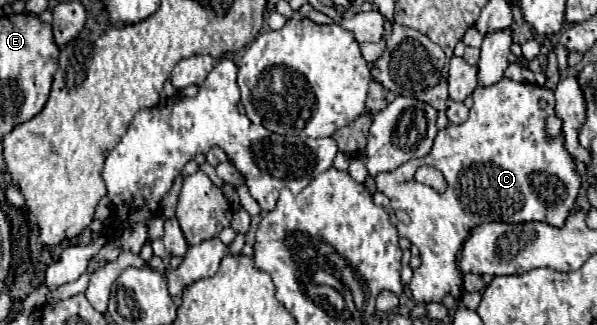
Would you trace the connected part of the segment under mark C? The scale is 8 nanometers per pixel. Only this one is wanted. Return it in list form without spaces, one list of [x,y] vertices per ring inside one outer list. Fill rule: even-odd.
[[[500,79],[488,87],[476,87],[474,105],[470,109],[470,117],[454,125],[450,123],[446,129],[438,131],[434,139],[432,151],[422,159],[410,159],[394,171],[376,175],[376,187],[390,199],[390,207],[394,211],[392,223],[398,227],[400,235],[412,241],[418,247],[422,265],[414,271],[410,281],[412,297],[420,301],[442,301],[446,295],[460,299],[462,295],[462,273],[456,265],[456,255],[476,225],[502,221],[502,223],[524,223],[524,221],[546,221],[554,227],[562,227],[568,213],[574,209],[574,201],[580,189],[580,175],[576,171],[572,155],[566,151],[564,137],[548,137],[546,133],[546,117],[554,115],[554,93],[546,87],[534,87],[528,83],[516,83],[512,79]],[[430,165],[440,171],[446,179],[446,191],[438,193],[432,187],[414,181],[414,173],[418,167]],[[396,211],[404,211],[410,217],[410,223],[400,227],[396,219]]]

